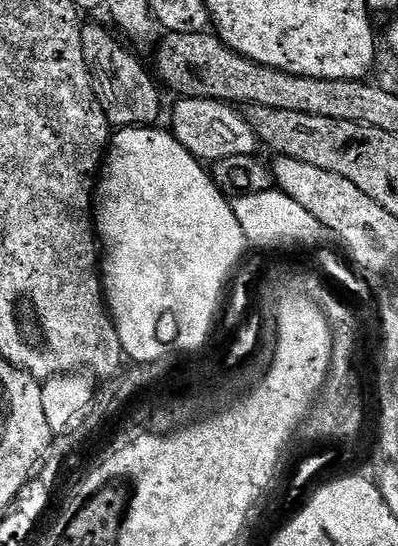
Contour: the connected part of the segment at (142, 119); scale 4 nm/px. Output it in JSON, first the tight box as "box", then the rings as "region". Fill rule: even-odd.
{"box":[81,23,161,130],"region":[[[84,23],[81,30],[81,54],[85,54],[85,66],[89,70],[93,94],[101,110],[105,110],[108,124],[115,130],[158,125],[161,88],[156,77],[149,68],[147,73],[146,66],[133,53],[122,48],[111,34],[112,29],[107,28],[102,28],[99,24]]]}

